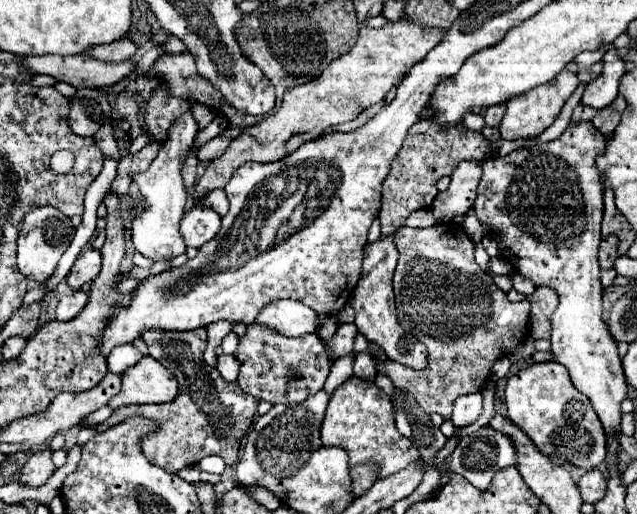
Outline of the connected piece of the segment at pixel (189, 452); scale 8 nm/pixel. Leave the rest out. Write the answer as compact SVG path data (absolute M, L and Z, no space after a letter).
M203 327L193 331L151 329L145 331L141 337L149 347L149 355L159 363L163 363L167 369L171 369L175 377L179 377L179 397L163 405L121 407L119 411L113 411L113 415L97 427L99 433L125 421L127 417L145 415L159 423L159 429L143 441L143 453L153 465L169 473L177 473L183 467L199 463L207 455L219 455L227 465L237 463L241 437L253 423L259 399L253 399L251 395L243 395L237 383L225 381L217 369L209 367L203 361L203 351L207 347L207 331Z

